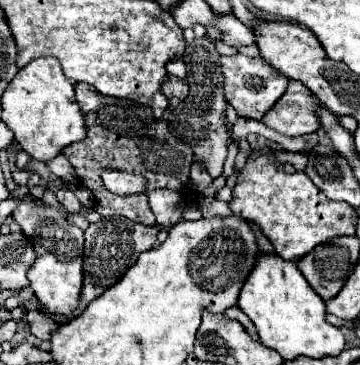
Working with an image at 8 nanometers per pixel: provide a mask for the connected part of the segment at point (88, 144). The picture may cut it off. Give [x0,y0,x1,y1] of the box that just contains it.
[63,82,193,226]

